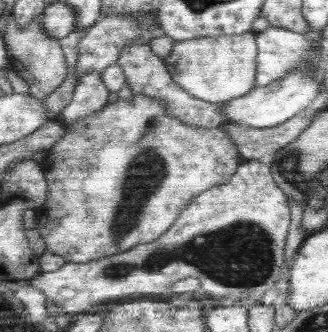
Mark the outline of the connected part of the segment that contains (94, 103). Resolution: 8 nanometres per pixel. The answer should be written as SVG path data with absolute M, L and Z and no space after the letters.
M99 71L87 72L77 81L72 100L59 112L57 121L61 124L71 123L79 120L79 117L99 112L109 100L109 93Z

